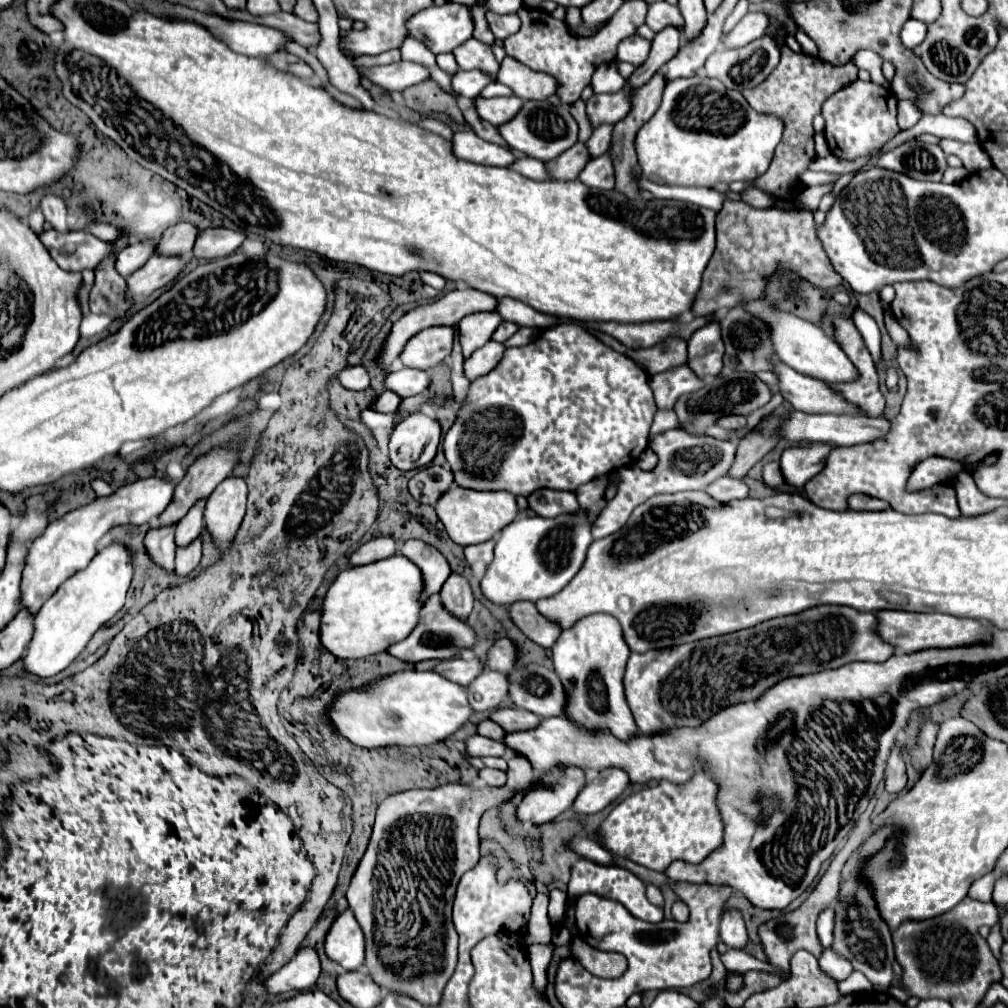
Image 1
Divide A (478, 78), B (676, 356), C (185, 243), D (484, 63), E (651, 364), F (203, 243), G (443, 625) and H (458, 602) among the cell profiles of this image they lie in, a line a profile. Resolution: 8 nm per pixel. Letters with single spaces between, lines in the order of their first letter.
A
B E
C
D
F
G
H

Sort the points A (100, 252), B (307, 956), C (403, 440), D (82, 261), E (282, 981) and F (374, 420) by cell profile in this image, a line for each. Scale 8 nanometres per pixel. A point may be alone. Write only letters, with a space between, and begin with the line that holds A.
A D
B E
C
F

